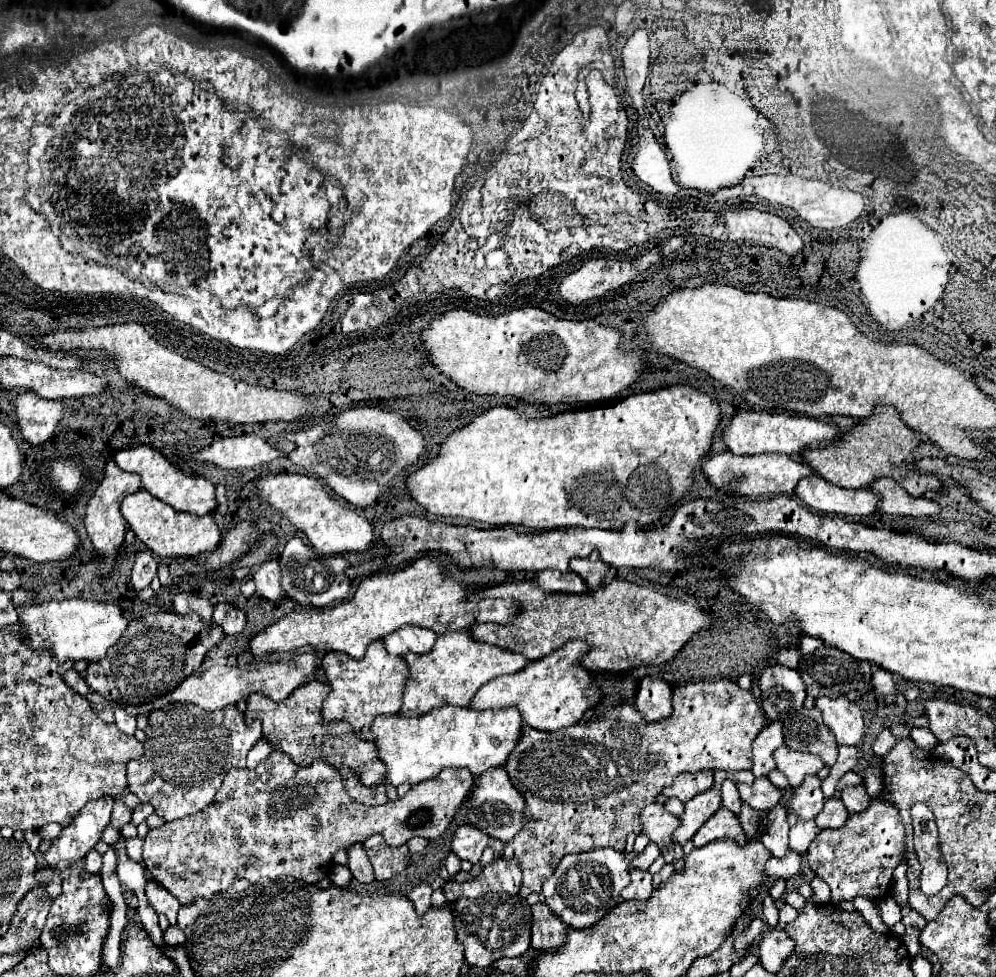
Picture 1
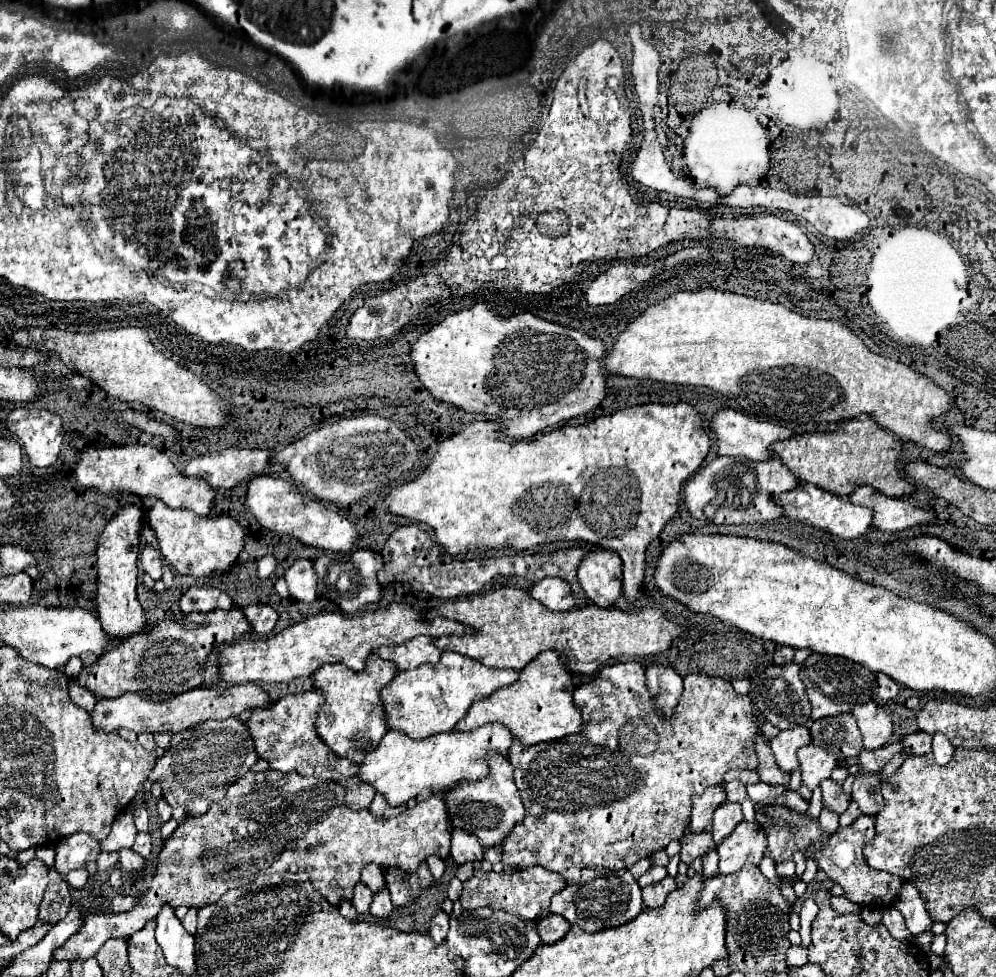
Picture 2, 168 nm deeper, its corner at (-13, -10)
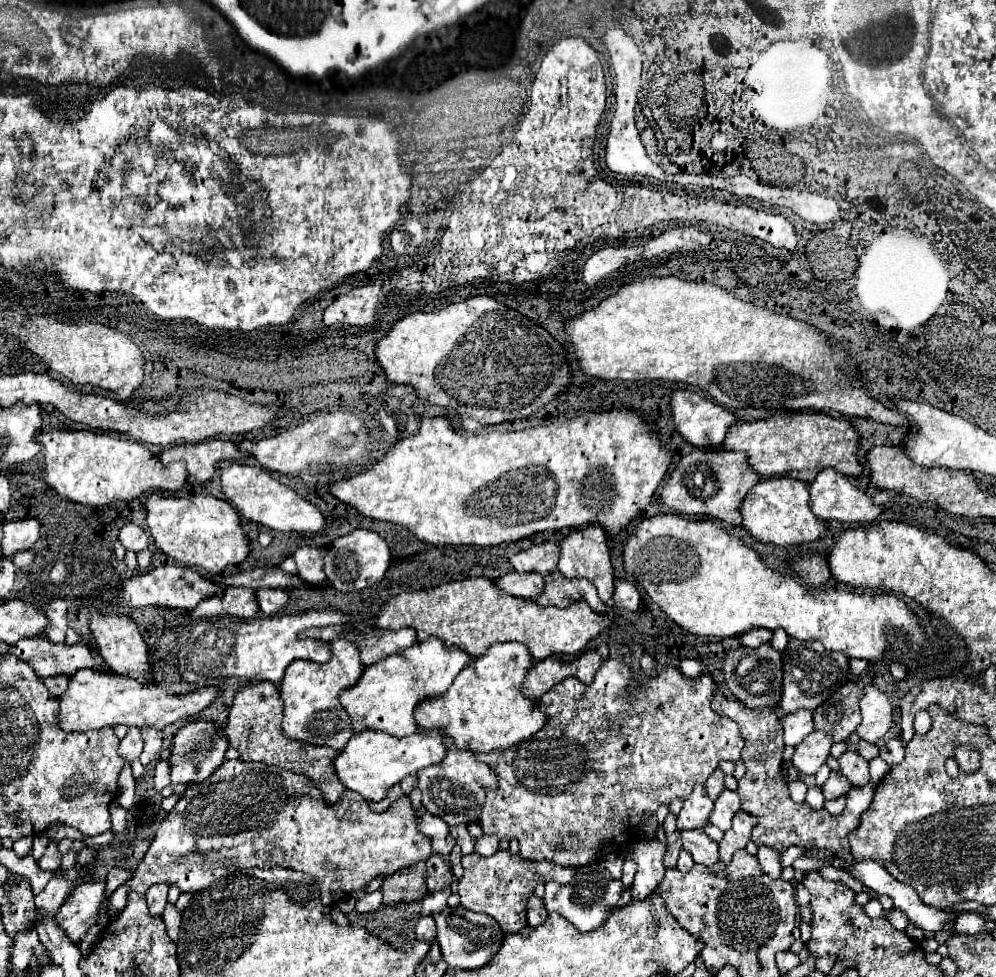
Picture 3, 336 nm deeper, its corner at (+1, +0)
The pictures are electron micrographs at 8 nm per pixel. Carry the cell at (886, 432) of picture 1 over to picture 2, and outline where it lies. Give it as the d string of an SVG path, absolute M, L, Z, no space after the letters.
M870 415L842 421L838 431L832 433L806 433L776 443L776 457L780 457L802 483L818 485L840 497L852 495L862 485L870 485L890 497L910 497L916 491L906 477L896 473L896 461L902 457L902 441L880 427Z

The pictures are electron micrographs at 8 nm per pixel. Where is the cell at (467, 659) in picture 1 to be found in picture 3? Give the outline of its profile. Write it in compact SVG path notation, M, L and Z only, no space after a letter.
M428 637L422 643L410 645L398 653L376 661L374 665L368 665L360 681L344 689L338 695L338 701L346 709L354 733L374 729L394 737L406 737L416 731L414 709L418 705L418 699L446 691L454 677L470 661L472 659L466 653L460 653L460 649L446 649L446 645L438 641L438 637Z

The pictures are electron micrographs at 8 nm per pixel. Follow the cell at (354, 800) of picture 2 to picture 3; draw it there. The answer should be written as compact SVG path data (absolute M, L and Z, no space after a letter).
M260 681L236 693L228 713L228 725L224 729L224 737L230 741L230 747L234 747L240 753L242 761L262 761L266 765L278 765L286 771L306 775L316 783L316 787L322 791L328 803L338 801L338 797L346 789L334 773L334 757L338 755L336 749L330 749L326 745L318 747L302 741L288 741L284 737L282 701L278 697L278 689L270 685L270 681Z

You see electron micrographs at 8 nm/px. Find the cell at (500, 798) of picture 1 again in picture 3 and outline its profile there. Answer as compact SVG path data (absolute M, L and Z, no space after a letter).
M444 737L444 745L448 749L446 757L436 765L420 769L416 775L418 787L422 791L422 803L426 811L442 817L446 823L466 823L468 825L470 821L478 819L480 805L476 805L476 801L480 803L484 799L488 787L494 789L494 785L498 783L498 777L490 773L488 765L474 761L474 753L466 749L458 749L448 737Z

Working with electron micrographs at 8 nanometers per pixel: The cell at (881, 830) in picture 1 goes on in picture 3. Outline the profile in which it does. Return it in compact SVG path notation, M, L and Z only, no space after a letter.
M720 691L714 693L712 709L718 715L730 717L736 721L744 735L744 749L742 761L746 763L746 775L738 781L738 795L742 801L742 809L750 815L758 817L758 825L752 831L752 841L756 845L768 845L774 849L788 849L792 845L800 845L806 849L828 849L836 857L842 857L850 865L854 863L850 849L848 849L848 833L860 825L862 813L870 807L876 785L870 781L864 787L852 787L848 791L846 809L840 815L830 815L824 809L812 809L806 803L794 803L788 793L788 781L782 775L782 723L780 715L774 707L750 709L742 701L734 699L732 695L724 695Z

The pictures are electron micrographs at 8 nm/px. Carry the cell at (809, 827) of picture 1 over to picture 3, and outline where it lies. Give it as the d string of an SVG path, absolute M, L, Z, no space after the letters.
M820 787L808 789L806 803L808 803L812 809L822 809L822 807L824 807L824 793L822 793L822 789L820 789Z

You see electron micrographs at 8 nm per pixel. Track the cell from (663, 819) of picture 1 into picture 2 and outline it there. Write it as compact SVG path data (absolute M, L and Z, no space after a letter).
M684 833L680 837L680 859L690 865L696 857L702 857L708 849L716 849L710 833Z

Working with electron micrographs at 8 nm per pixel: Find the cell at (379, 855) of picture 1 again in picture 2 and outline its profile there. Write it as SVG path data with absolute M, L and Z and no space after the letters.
M422 863L418 867L418 871L414 871L414 873L400 871L400 867L384 867L384 879L386 879L386 887L392 895L392 903L396 907L410 903L412 899L416 899L420 895L420 891L424 887L434 883L434 877L430 875L426 863Z

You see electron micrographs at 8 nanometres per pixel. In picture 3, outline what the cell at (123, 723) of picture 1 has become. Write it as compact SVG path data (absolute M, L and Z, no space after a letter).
M130 727L130 729L128 729L128 735L120 741L118 755L132 763L134 759L140 757L140 753L142 753L142 737L140 737L140 729L138 729L138 727Z

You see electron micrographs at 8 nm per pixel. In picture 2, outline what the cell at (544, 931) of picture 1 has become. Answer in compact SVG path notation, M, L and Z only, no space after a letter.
M550 913L548 917L544 917L540 921L540 937L542 937L542 943L552 945L552 943L564 939L566 933L570 931L570 927L572 925L564 917L560 917L556 913Z

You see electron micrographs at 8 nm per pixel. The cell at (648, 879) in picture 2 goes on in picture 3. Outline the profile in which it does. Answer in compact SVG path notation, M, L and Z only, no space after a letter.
M624 861L624 867L622 867L622 887L628 889L634 881L634 875L636 875L636 865L634 861Z

